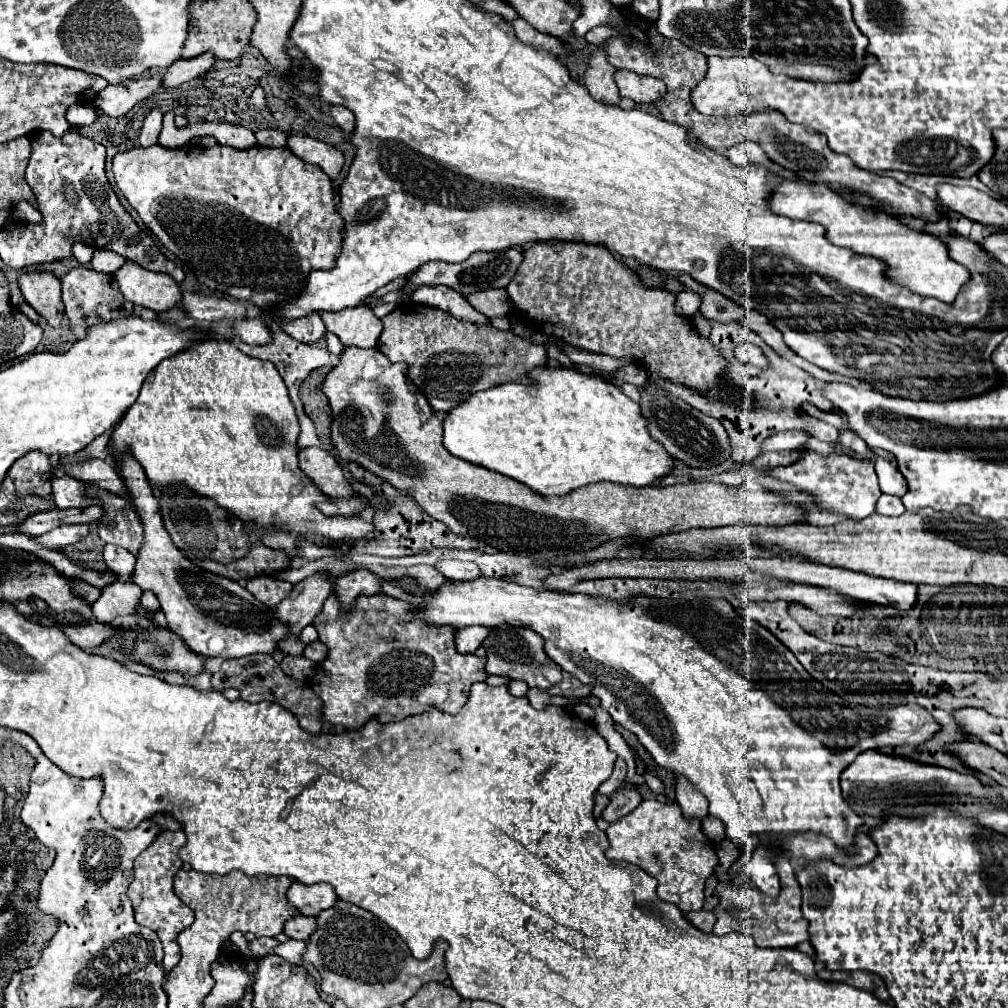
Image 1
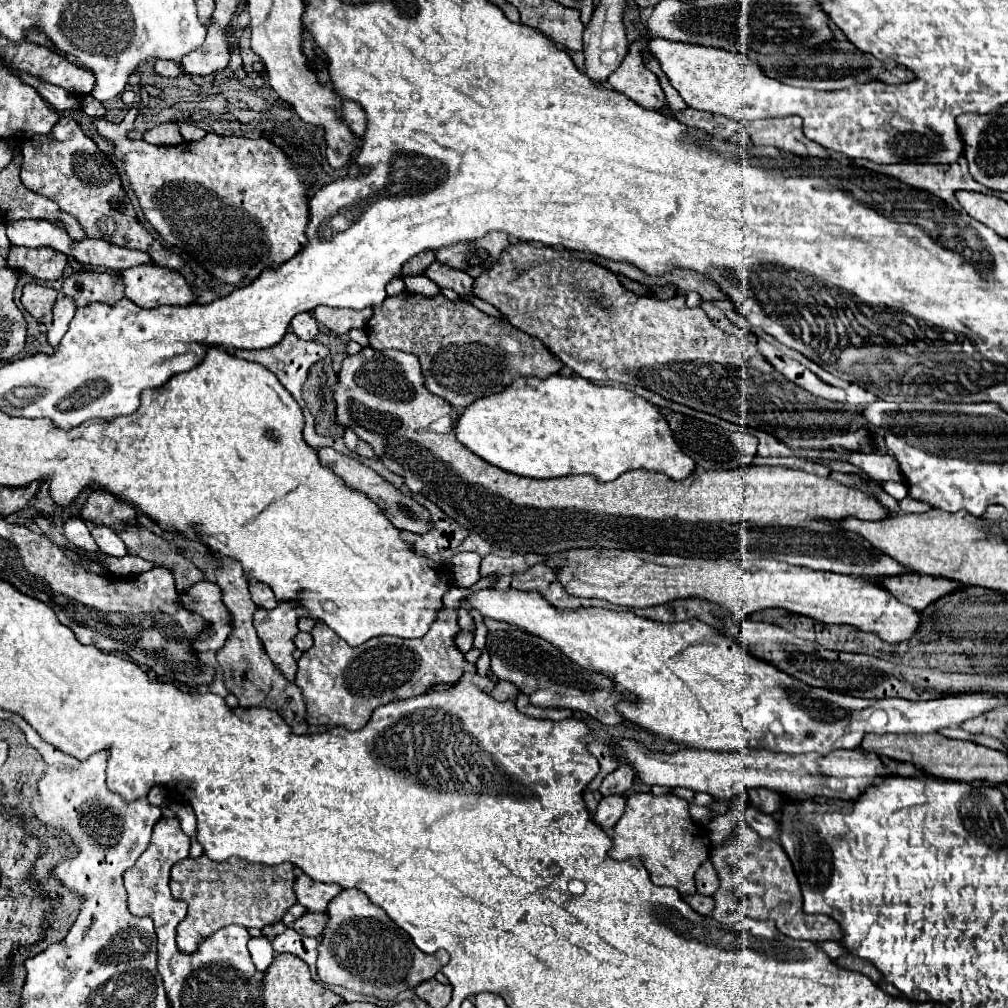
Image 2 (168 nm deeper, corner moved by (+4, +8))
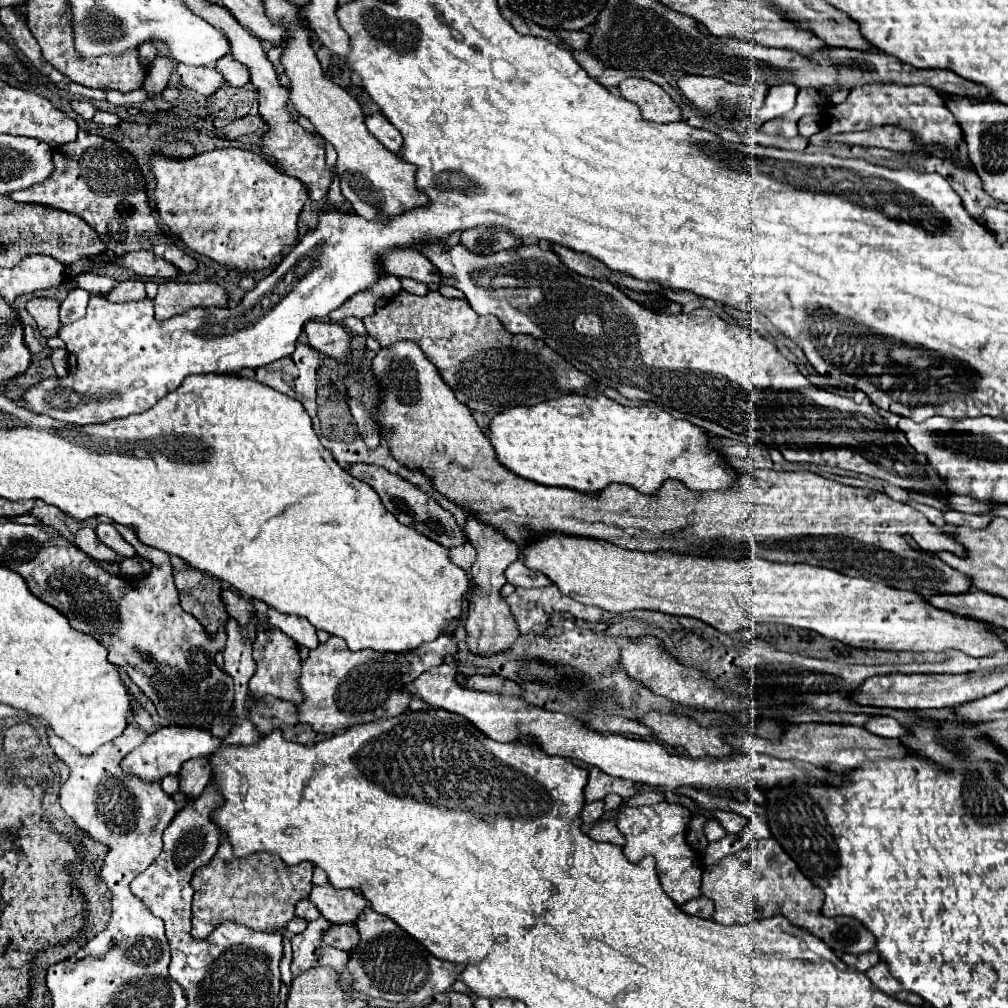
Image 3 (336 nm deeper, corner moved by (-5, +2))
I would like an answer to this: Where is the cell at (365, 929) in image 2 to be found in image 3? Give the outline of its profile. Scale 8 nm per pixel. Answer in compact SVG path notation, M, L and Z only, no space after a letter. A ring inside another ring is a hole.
M370 907L360 913L356 929L360 933L360 943L356 949L352 949L350 963L346 969L354 979L354 989L366 993L368 997L382 997L388 1001L410 1001L416 1005L428 997L450 991L452 983L460 977L460 967L456 963L448 963L434 957L392 919L378 915Z

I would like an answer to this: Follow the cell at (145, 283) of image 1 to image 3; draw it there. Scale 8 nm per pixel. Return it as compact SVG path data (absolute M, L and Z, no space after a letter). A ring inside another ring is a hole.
M162 281L158 285L156 319L164 321L186 313L192 307L228 307L228 293L216 283L178 283Z

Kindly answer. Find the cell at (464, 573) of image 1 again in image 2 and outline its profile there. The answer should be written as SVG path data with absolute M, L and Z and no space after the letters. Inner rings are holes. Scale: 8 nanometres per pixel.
M489 553L481 559L481 569L479 573L483 577L487 575L509 575L509 573L519 573L525 571L527 563L523 559L523 555L513 555L513 557L501 557L495 553Z

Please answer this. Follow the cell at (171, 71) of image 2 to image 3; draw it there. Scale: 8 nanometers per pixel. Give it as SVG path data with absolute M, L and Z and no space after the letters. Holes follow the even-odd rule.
M176 65L176 75L180 83L200 95L214 95L226 79L214 67L190 67L190 65Z

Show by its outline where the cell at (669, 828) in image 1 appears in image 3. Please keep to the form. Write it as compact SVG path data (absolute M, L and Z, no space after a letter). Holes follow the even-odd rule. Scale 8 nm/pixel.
M666 801L650 807L622 807L616 817L618 829L626 837L624 855L628 857L628 861L638 863L640 859L652 855L656 859L660 883L666 895L676 905L682 905L690 899L700 897L702 859L700 859L700 853L696 853L686 841L686 829L690 819L692 819L692 813L686 807L672 805Z

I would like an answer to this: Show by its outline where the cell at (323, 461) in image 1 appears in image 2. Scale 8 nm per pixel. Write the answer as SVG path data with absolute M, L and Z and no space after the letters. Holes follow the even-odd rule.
M321 447L317 449L317 455L319 455L319 461L329 467L337 477L341 477L345 481L345 485L349 489L355 489L363 495L367 495L375 505L379 505L379 509L383 511L383 515L387 515L387 519L397 527L397 529L405 529L405 531L411 531L411 533L425 533L429 531L433 525L431 525L431 517L429 517L429 511L425 511L419 503L415 503L411 497L403 495L399 489L395 489L391 483L387 483L383 477L379 477L373 469L361 465L357 459L351 459L343 453L337 453L335 449L331 447Z

